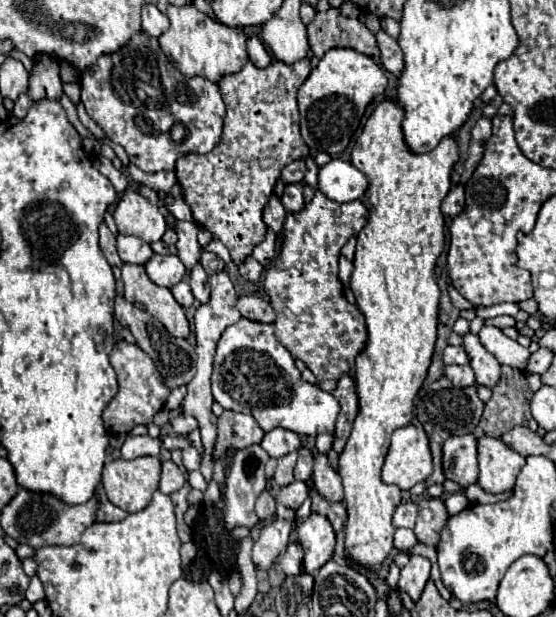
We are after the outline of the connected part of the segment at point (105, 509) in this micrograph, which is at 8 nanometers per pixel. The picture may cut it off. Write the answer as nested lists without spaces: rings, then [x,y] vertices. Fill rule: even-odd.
[[[107,498],[101,500],[101,506],[99,506],[99,510],[97,510],[97,520],[99,520],[99,522],[119,522],[119,520],[123,520],[125,516],[127,516],[125,510],[117,508],[117,506],[111,504]]]

